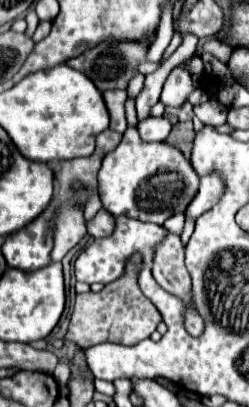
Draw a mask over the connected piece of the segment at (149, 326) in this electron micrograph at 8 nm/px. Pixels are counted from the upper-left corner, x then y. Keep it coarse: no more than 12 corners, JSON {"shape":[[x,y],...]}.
{"shape":[[138,265],[78,293],[66,337],[82,349],[136,345],[162,317]]}

